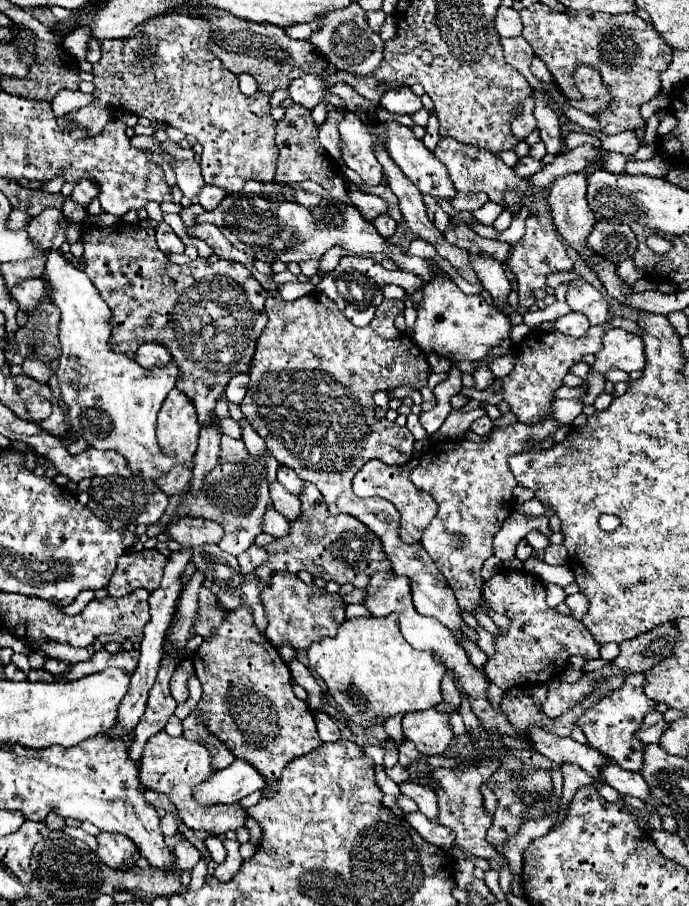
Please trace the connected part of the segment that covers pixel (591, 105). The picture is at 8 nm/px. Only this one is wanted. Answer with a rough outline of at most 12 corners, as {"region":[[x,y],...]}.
{"region":[[592,66],[573,74],[583,99],[572,106],[595,115],[612,96]]}

